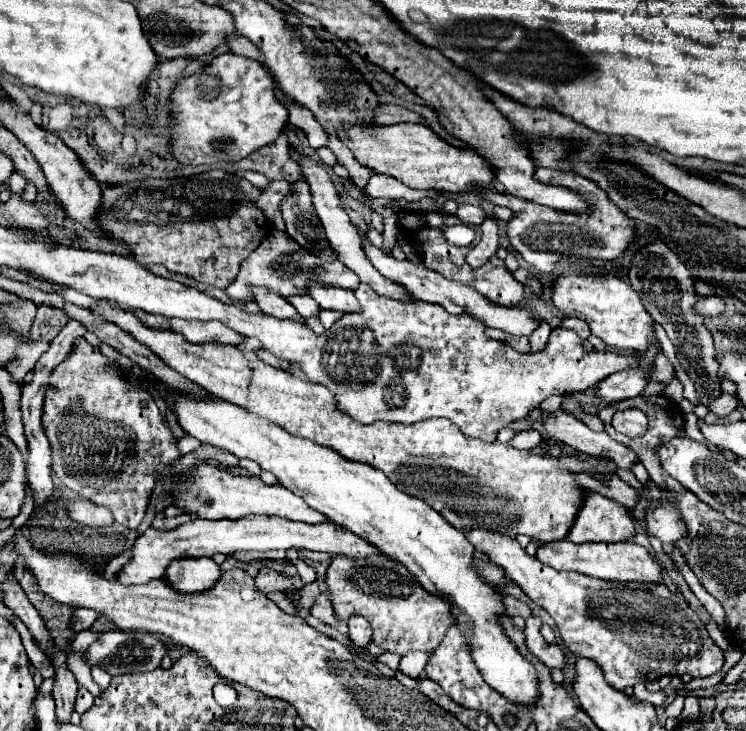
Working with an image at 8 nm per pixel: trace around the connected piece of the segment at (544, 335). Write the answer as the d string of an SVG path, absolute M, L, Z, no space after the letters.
M540 322L538 324L538 328L530 334L530 344L532 344L532 352L536 352L536 350L540 350L540 348L544 348L544 344L548 342L548 336L550 336L550 332L552 332L552 326L548 324L548 322Z

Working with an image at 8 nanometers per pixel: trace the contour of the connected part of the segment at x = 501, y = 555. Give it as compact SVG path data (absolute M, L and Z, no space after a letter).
M482 528L472 530L468 540L478 552L488 554L492 562L506 568L508 578L554 618L564 646L574 656L596 660L614 688L624 690L640 680L658 680L664 660L674 666L676 674L690 674L694 678L706 678L722 670L724 650L710 638L706 626L680 592L672 592L664 584L616 584L576 572L558 572L528 556L514 538Z

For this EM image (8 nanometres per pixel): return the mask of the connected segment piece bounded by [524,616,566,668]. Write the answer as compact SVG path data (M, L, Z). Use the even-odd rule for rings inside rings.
M530 616L526 620L526 626L524 626L524 636L526 636L526 648L542 662L546 664L548 668L562 668L564 662L566 662L566 656L564 652L554 646L554 644L548 644L542 636L540 636L540 626L542 626L542 620L538 616Z

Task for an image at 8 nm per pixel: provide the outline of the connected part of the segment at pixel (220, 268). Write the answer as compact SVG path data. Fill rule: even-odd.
M224 170L174 180L124 182L104 190L100 224L116 240L126 238L136 248L136 262L164 264L172 272L226 288L234 280L240 260L264 238L266 218L256 206L260 190L240 174Z

